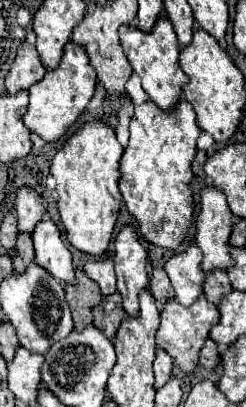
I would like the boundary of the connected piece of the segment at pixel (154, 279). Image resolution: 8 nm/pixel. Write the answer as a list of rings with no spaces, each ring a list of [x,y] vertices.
[[[151,267],[151,273],[149,273],[149,291],[153,293],[153,297],[157,301],[173,299],[173,289],[171,289],[169,277],[167,277],[167,273],[163,269]]]

